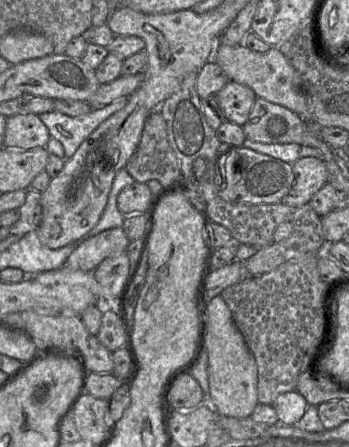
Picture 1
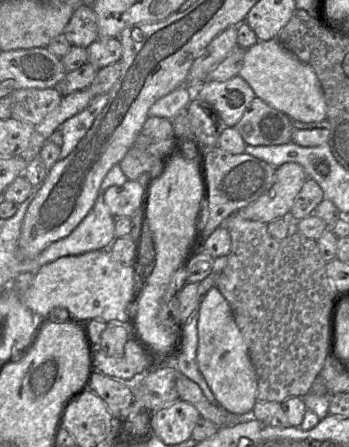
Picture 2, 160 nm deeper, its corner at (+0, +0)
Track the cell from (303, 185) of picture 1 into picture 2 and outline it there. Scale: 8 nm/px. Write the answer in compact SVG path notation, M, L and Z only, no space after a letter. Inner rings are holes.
M284 163L276 168L271 188L257 200L236 213L244 219L269 223L281 217L289 217L295 197L308 176L297 163Z

